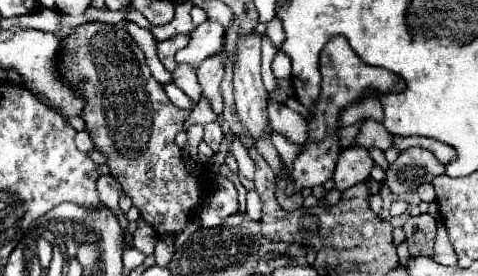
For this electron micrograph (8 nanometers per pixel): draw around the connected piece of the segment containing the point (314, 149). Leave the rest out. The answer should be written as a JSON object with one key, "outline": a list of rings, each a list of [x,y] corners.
{"outline":[[[332,37],[332,41],[324,47],[320,55],[320,71],[322,71],[322,93],[316,103],[316,107],[310,111],[310,121],[308,121],[308,133],[310,139],[304,145],[302,153],[294,161],[292,169],[292,179],[296,183],[296,191],[308,189],[322,185],[328,181],[334,173],[334,165],[340,153],[340,143],[336,139],[336,119],[338,111],[346,105],[352,105],[358,101],[360,93],[366,89],[380,89],[380,91],[398,91],[402,89],[400,77],[392,75],[390,71],[382,67],[370,67],[360,57],[354,53],[354,49],[348,45],[344,37]]]}

